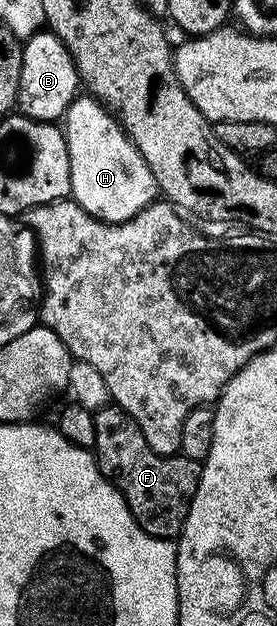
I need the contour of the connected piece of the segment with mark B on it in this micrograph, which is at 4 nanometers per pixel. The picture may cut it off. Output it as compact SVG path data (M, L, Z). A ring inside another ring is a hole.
M43 29L22 43L22 55L17 110L41 123L61 120L80 91L78 70L68 49L54 38L53 31Z

